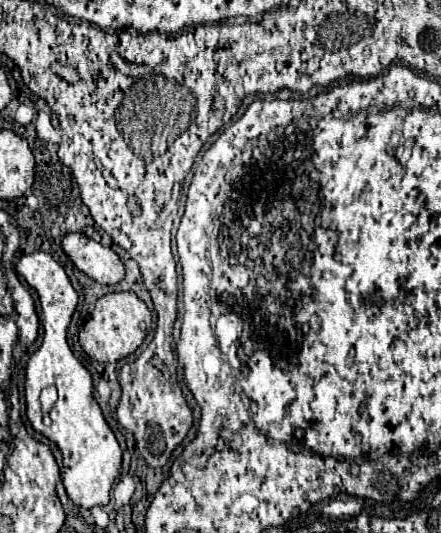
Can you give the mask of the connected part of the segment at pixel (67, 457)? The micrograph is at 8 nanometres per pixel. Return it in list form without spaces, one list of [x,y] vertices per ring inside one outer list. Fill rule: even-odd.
[[[32,252],[18,260],[16,272],[38,292],[42,306],[42,326],[44,340],[42,346],[30,356],[26,364],[26,414],[36,432],[54,442],[62,452],[62,482],[68,492],[68,498],[80,508],[106,506],[110,500],[110,488],[120,474],[122,466],[122,450],[110,426],[106,424],[100,406],[92,396],[92,376],[90,372],[76,360],[68,342],[66,330],[70,318],[74,314],[79,296],[72,288],[70,278],[64,268],[48,254],[48,252]],[[50,384],[58,390],[58,400],[54,408],[48,412],[52,424],[46,426],[42,422],[44,410],[40,406],[40,392]]]

